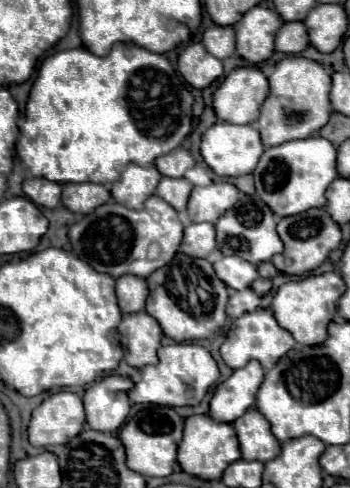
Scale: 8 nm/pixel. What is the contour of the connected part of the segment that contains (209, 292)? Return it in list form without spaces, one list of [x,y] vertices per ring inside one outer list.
[[[193,259],[195,265],[195,281],[197,281],[197,289],[201,289],[199,293],[199,305],[193,307],[191,311],[183,311],[175,299],[169,295],[169,291],[165,289],[165,279],[163,279],[163,269],[151,273],[147,277],[149,283],[149,299],[147,299],[147,313],[153,315],[159,323],[161,329],[167,337],[175,339],[175,341],[193,341],[193,339],[211,339],[215,333],[219,333],[219,329],[225,325],[227,321],[227,313],[225,313],[225,305],[229,299],[229,291],[225,287],[225,283],[221,283],[221,279],[217,279],[213,267],[209,265],[207,259]]]

